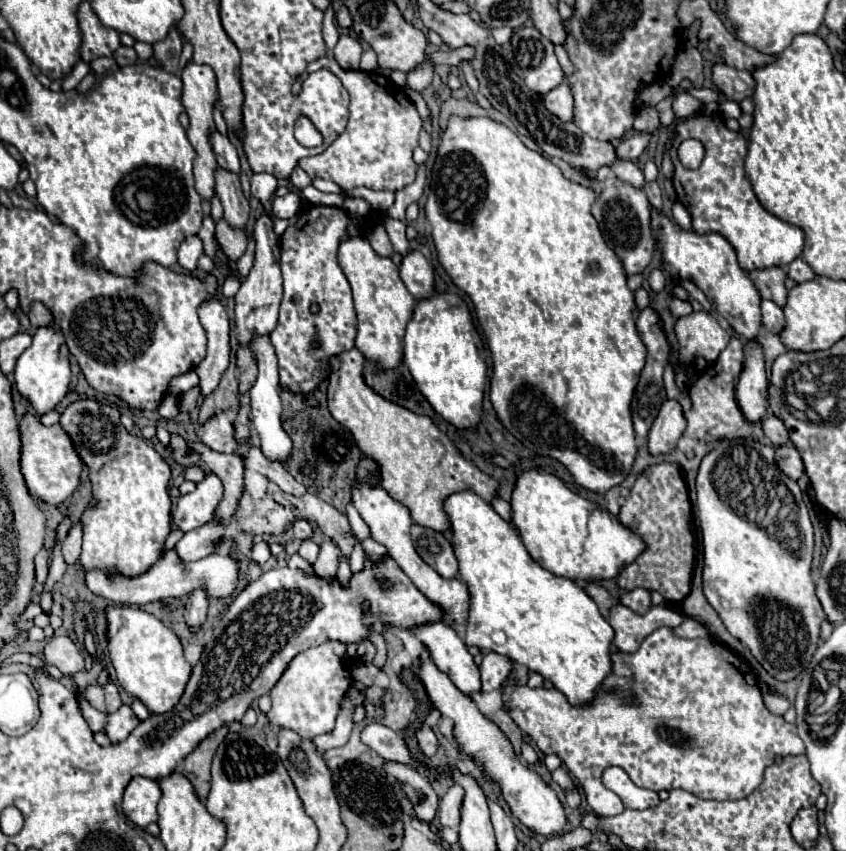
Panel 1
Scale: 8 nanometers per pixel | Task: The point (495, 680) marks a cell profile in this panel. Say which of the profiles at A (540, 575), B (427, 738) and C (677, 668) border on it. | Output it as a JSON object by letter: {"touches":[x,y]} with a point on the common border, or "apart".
{"A":{"touches":[500,654]},"B":"apart","C":{"touches":[506,680]}}

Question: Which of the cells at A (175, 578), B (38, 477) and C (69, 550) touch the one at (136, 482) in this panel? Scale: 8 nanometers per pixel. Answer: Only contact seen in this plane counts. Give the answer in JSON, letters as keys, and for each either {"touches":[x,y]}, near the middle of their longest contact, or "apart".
{"A":{"touches":[140,574]},"B":{"touches":[73,443]},"C":{"touches":[82,537]}}

